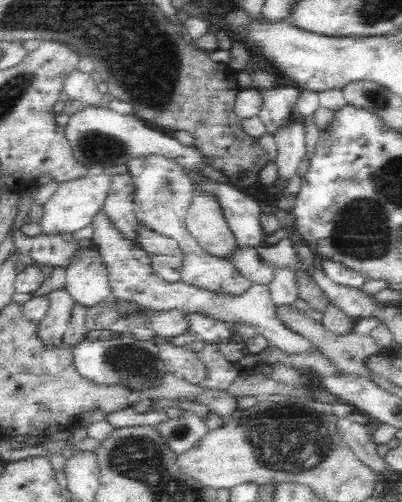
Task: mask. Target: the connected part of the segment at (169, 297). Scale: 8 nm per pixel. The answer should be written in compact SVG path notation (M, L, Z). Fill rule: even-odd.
M100 207L90 221L94 230L93 239L100 249L100 254L106 263L109 274L109 286L111 296L134 300L146 307L146 310L169 311L171 313L181 311L186 314L205 314L220 321L229 323L243 323L256 328L258 335L262 335L268 345L280 348L287 354L298 354L308 352L315 346L304 336L292 332L276 317L276 304L270 296L269 284L254 283L244 294L230 296L229 294L216 294L212 291L202 290L191 284L176 281L166 282L153 274L149 268L149 255L141 247L136 239L128 239L122 231L118 231L106 209Z

